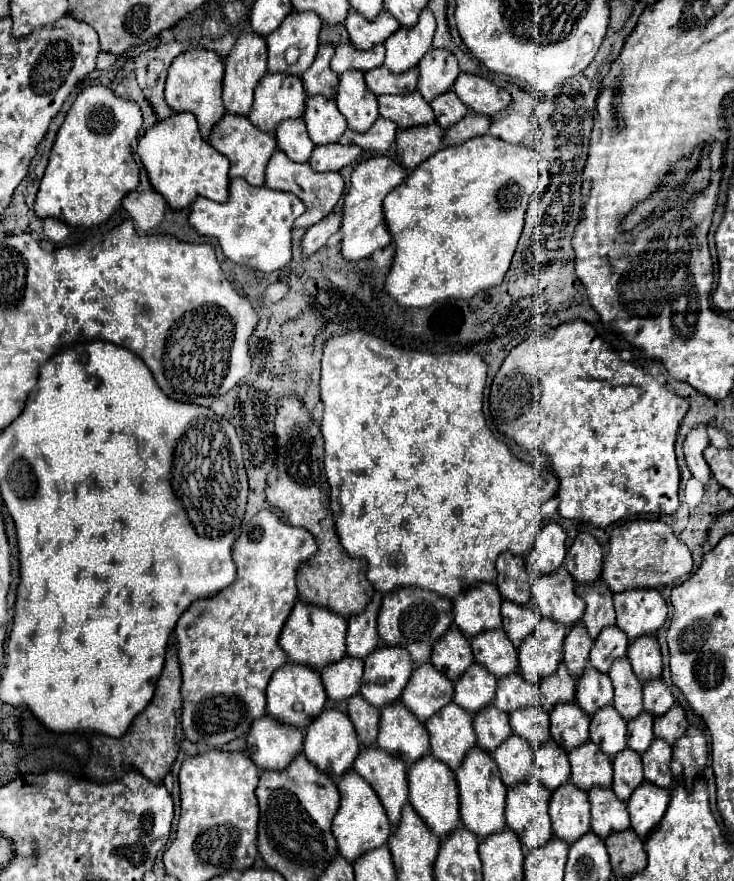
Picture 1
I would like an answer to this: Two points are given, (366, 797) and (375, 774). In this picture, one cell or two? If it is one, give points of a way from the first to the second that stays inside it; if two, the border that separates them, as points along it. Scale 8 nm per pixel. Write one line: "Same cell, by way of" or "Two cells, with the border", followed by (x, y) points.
Two cells, with the border (352, 769), (359, 774), (359, 777), (365, 778), (370, 783), (370, 786), (374, 787), (376, 794), (380, 797), (388, 813), (391, 825), (393, 825)

